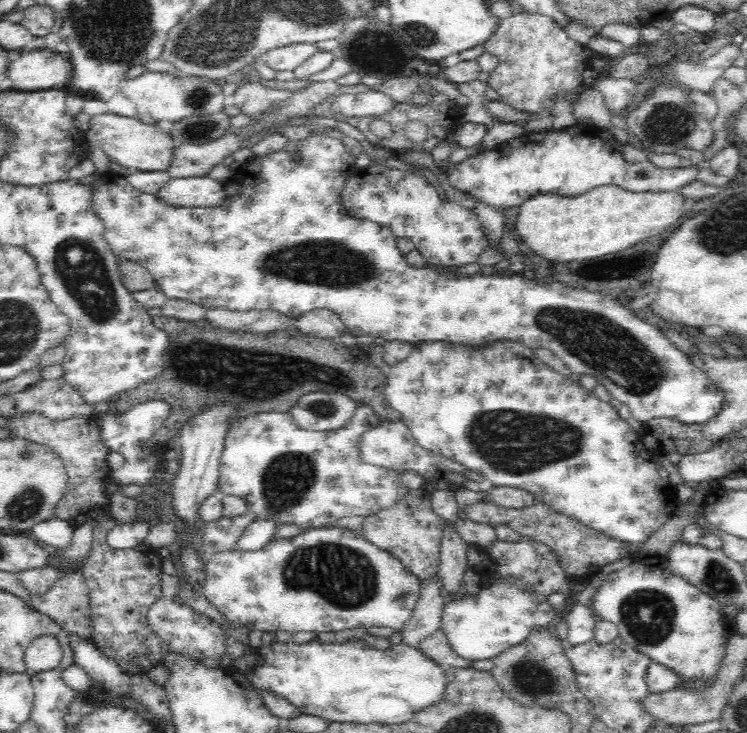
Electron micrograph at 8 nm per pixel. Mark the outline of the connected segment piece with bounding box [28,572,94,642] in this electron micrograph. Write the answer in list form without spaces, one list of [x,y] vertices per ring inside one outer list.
[[[78,572],[63,574],[50,592],[42,596],[31,596],[28,605],[71,635],[79,636],[86,642],[91,638],[94,627],[89,594],[84,579]]]

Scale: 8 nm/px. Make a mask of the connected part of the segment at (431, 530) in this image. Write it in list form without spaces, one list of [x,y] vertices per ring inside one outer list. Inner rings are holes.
[[[424,486],[409,490],[396,504],[369,514],[359,529],[368,542],[402,561],[406,570],[418,576],[421,583],[439,570],[441,526],[444,522],[432,508],[430,496],[432,492]]]

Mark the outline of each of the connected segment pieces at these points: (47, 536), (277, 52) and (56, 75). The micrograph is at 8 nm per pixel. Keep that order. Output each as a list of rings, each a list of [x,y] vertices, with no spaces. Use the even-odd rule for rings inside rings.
[[[54,518],[35,524],[30,529],[30,537],[54,550],[67,549],[74,532],[70,523]]]
[[[300,43],[270,50],[262,54],[260,59],[276,73],[281,70],[294,71],[317,51],[316,44]]]
[[[37,49],[32,51],[23,50],[19,58],[10,60],[7,66],[6,78],[10,80],[10,90],[36,91],[50,90],[50,88],[62,88],[68,84],[72,65],[65,55],[48,49]]]

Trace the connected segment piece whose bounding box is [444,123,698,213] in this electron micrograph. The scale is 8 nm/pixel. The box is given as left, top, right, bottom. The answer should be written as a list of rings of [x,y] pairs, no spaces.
[[[574,124],[564,130],[550,129],[539,137],[512,139],[492,150],[471,156],[462,162],[451,163],[444,172],[452,190],[464,192],[473,202],[491,206],[501,213],[514,206],[519,207],[525,200],[540,194],[558,194],[564,198],[576,198],[598,186],[614,185],[632,193],[664,193],[679,190],[694,181],[698,168],[658,168],[646,160],[640,164],[627,163],[623,157],[624,147],[609,132],[603,132],[594,124]]]

